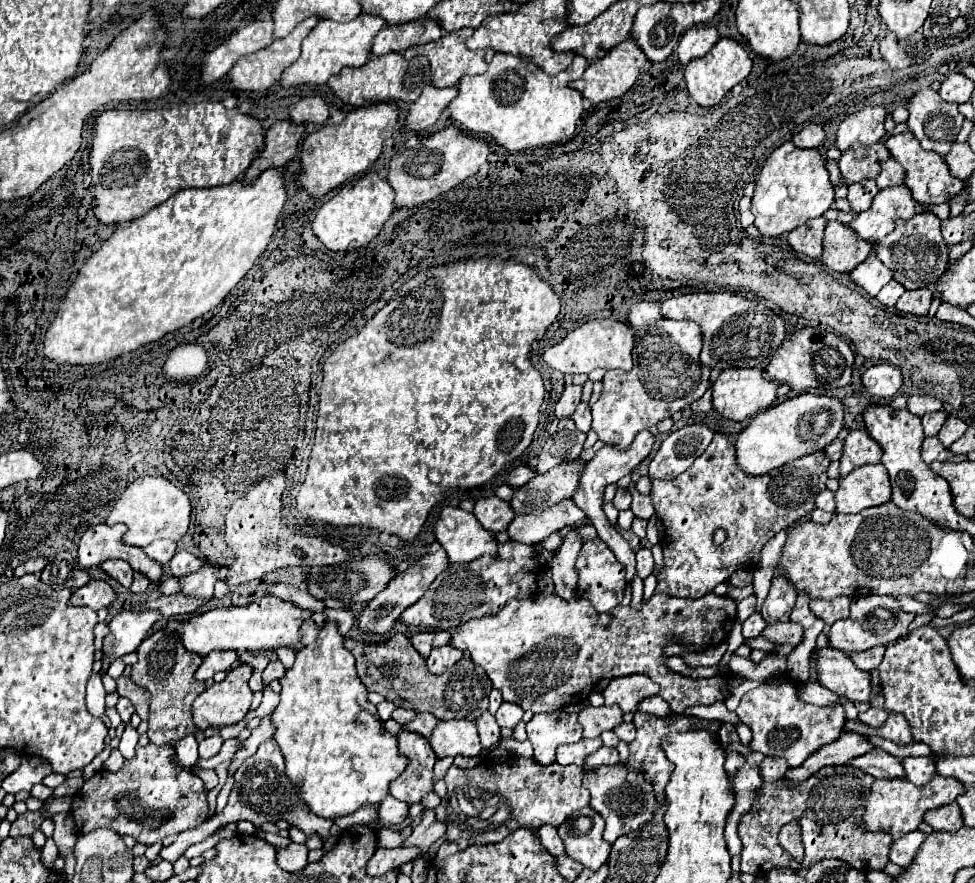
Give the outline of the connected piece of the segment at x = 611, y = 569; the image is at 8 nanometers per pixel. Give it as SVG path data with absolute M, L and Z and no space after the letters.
M593 538L583 544L576 561L578 569L578 583L576 594L580 598L589 600L597 612L609 612L623 600L625 592L625 572L623 566L615 560L615 554L603 544L603 540Z

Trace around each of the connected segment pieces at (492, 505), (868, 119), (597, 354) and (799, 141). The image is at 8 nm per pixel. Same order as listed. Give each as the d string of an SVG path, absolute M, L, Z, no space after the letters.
M489 496L489 498L479 498L475 502L473 514L477 516L477 520L481 522L481 526L489 532L503 532L507 530L507 524L511 522L511 518L515 516L511 512L509 502L497 498L497 496Z
M873 106L873 108L863 108L851 116L847 116L839 130L837 130L837 148L843 152L847 150L851 144L859 142L859 144L875 144L883 138L887 110L881 106Z
M589 320L577 330L573 330L567 338L563 338L557 346L545 350L543 360L551 368L563 374L589 374L595 368L603 368L603 366L607 366L603 370L609 370L613 366L629 372L633 366L633 358L631 358L633 344L635 344L635 338L633 338L633 332L627 328L627 324L617 320Z
M807 124L801 132L797 132L793 136L793 144L797 148L819 148L825 140L825 132L823 132L823 126L821 124Z

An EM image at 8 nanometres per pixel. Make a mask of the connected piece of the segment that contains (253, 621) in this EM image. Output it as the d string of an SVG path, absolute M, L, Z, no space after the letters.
M263 596L257 598L255 602L247 606L231 606L231 608L213 608L205 614L191 616L185 620L179 628L177 634L183 642L183 646L189 652L195 652L199 656L207 656L211 650L221 648L221 650L235 650L235 652L245 652L245 650L275 650L279 646L299 646L299 628L305 620L311 618L311 610L297 608L289 602L283 602L275 596Z

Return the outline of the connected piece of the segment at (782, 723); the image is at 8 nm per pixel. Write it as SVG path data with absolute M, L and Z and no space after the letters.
M785 680L781 684L771 686L763 684L747 692L737 708L739 720L747 724L753 732L749 748L765 756L781 756L791 768L803 764L803 760L807 760L807 756L811 756L811 752L815 752L823 744L829 744L831 740L839 738L845 722L843 706L831 704L819 708L813 704L805 704L797 698L797 688L799 684L795 680Z

